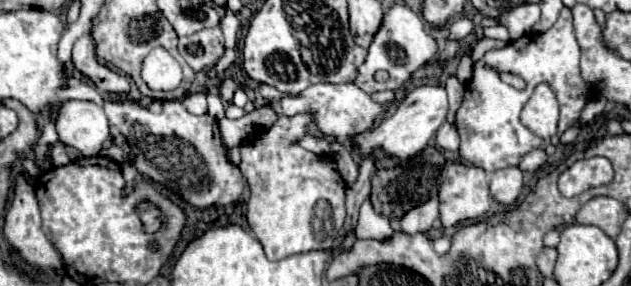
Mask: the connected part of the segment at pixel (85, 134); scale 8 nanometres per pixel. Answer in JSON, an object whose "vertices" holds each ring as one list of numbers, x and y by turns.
{"vertices":[[65,101,57,111,57,133,61,143,95,157,109,137,109,121,101,105,93,101]]}

